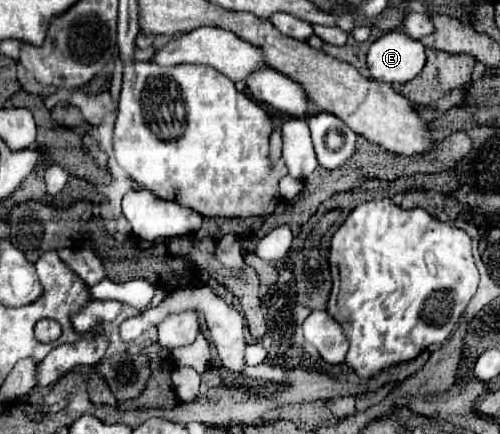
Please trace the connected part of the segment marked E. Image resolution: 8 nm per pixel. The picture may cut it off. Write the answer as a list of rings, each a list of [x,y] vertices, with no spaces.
[[[393,30],[377,38],[367,54],[371,76],[377,82],[409,82],[425,66],[425,46],[401,30]]]

